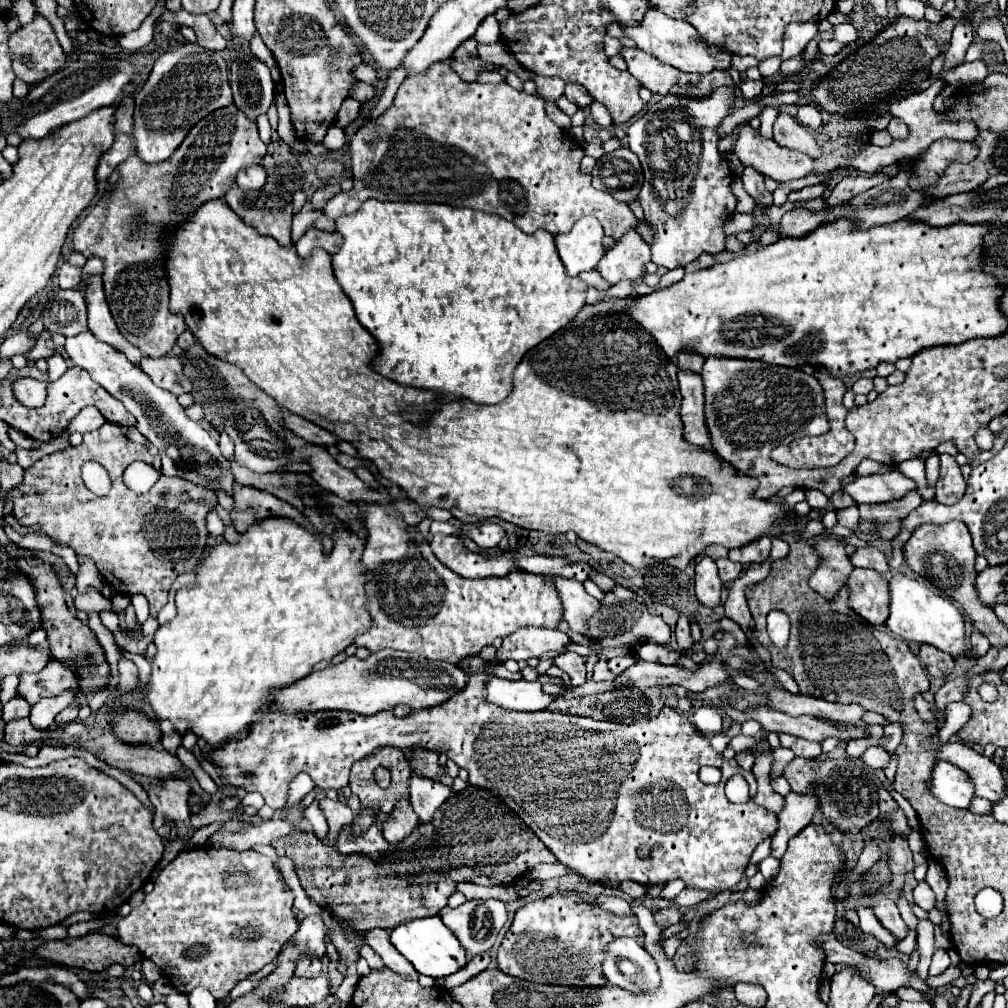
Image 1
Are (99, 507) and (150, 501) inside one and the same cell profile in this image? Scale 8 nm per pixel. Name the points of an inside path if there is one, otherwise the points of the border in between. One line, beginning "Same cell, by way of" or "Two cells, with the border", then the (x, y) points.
Same cell, by way of (124, 519)

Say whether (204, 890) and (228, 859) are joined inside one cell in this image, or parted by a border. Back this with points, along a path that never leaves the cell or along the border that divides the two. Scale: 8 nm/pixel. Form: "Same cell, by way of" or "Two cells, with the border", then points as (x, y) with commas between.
Same cell, by way of (215, 876)

